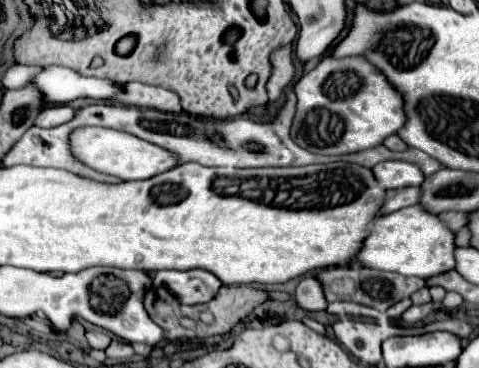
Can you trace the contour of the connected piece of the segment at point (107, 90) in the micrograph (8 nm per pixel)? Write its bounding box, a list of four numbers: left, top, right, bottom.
[31,66,119,104]

